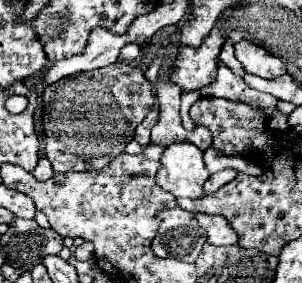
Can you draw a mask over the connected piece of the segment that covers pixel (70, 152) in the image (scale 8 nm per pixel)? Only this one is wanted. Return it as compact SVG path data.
M115 62L105 68L75 74L63 78L43 90L43 130L45 130L45 154L55 172L81 172L81 170L101 170L115 156L119 156L127 142L133 140L135 128L143 122L149 110L155 106L153 84L143 76L143 72L125 62Z

